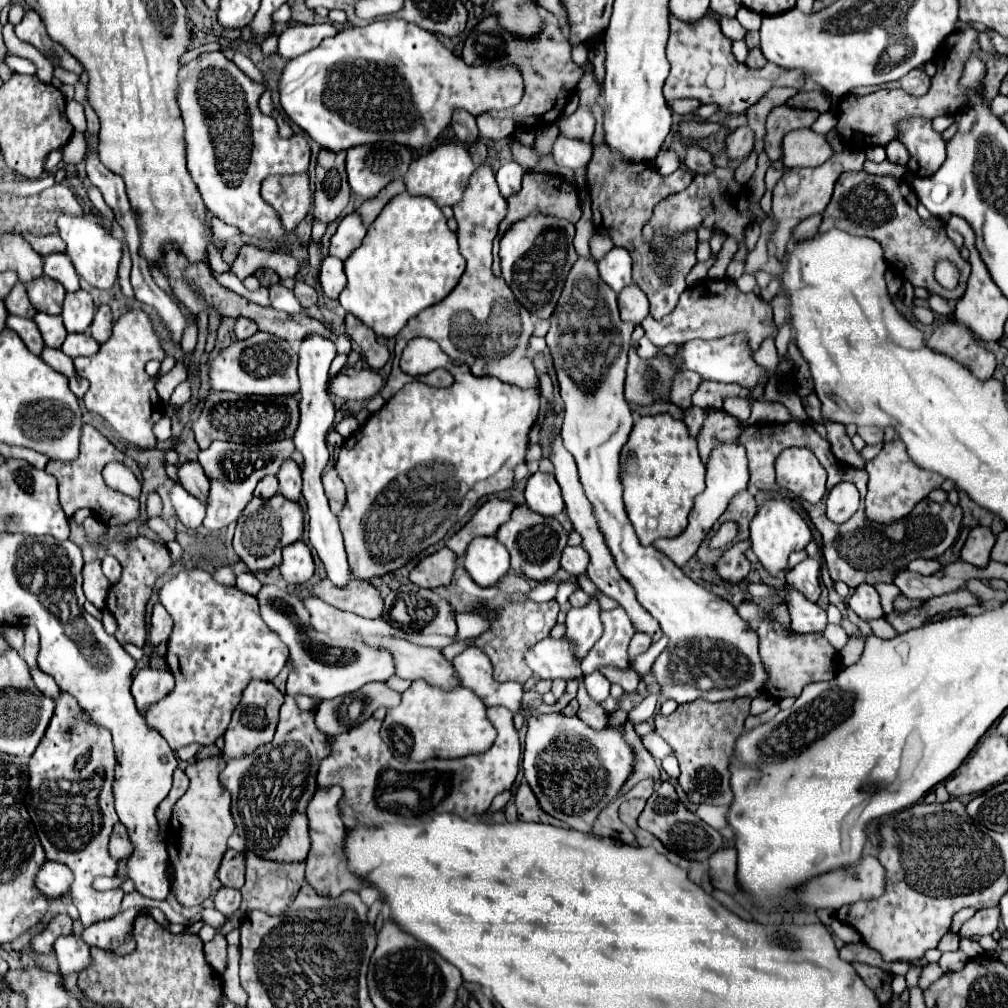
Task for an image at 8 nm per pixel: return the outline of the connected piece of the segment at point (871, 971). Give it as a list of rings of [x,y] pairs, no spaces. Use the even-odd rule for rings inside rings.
[[[852,963],[852,967],[864,979],[864,983],[876,993],[880,1003],[888,1005],[892,999],[892,987],[890,987],[892,973],[878,969],[878,967],[872,967],[872,965],[866,965],[866,963]]]

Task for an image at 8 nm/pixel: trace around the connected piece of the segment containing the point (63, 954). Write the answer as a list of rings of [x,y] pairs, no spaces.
[[[68,935],[68,937],[60,937],[54,943],[54,951],[58,955],[58,963],[60,963],[60,973],[70,975],[70,973],[80,973],[82,969],[86,969],[92,959],[90,959],[90,945],[84,943],[80,937],[76,935]]]

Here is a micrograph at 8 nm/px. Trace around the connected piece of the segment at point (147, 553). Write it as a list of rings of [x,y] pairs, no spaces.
[[[134,537],[134,539],[128,539],[126,543],[110,543],[108,545],[108,553],[112,555],[114,551],[114,557],[120,561],[122,565],[122,579],[112,585],[110,589],[110,599],[106,601],[106,607],[108,611],[116,617],[118,621],[118,631],[116,631],[116,639],[122,643],[122,645],[136,645],[136,647],[144,647],[146,645],[146,603],[152,595],[152,589],[154,589],[154,583],[160,575],[164,575],[170,565],[172,565],[172,559],[168,555],[168,549],[158,543],[158,541],[150,541],[146,537]]]

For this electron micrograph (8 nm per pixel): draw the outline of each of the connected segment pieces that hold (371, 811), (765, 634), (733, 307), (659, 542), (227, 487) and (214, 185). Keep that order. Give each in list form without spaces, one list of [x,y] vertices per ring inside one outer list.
[[[488,707],[486,715],[489,720],[496,720],[496,729],[498,729],[498,737],[486,753],[468,755],[460,759],[428,759],[424,763],[400,763],[398,759],[394,759],[392,753],[388,751],[388,745],[380,739],[382,723],[370,717],[364,723],[360,723],[360,727],[352,727],[352,731],[346,731],[344,735],[334,737],[330,757],[322,759],[320,763],[320,771],[316,777],[318,787],[328,789],[332,785],[340,785],[344,789],[342,817],[348,829],[352,823],[362,823],[368,827],[380,827],[394,821],[428,823],[432,821],[434,815],[440,815],[440,813],[454,813],[458,817],[470,819],[476,813],[488,811],[492,799],[498,793],[504,793],[512,787],[520,769],[520,757],[522,757],[518,731],[514,729],[514,723],[512,723],[512,713],[504,707]]]
[[[762,621],[758,627],[758,637],[760,637],[760,657],[762,657],[764,665],[768,667],[768,675],[770,675],[770,679],[764,687],[764,693],[776,701],[780,701],[784,697],[800,697],[802,689],[808,683],[830,681],[838,673],[838,653],[824,639],[824,635],[794,633],[790,637],[782,637],[772,631],[768,621]]]
[[[706,279],[706,283],[688,287],[682,293],[676,309],[668,317],[660,321],[656,321],[654,317],[646,317],[640,325],[646,331],[646,337],[656,347],[666,347],[670,343],[684,345],[690,339],[716,339],[738,331],[746,331],[748,345],[752,347],[752,351],[756,351],[766,337],[776,335],[772,307],[754,293],[742,293],[730,279],[718,279],[718,281]]]
[[[720,443],[720,447],[716,447],[716,451],[712,451],[712,459],[708,459],[706,489],[700,495],[696,495],[696,499],[694,499],[694,507],[690,511],[690,523],[688,523],[686,531],[674,539],[656,539],[656,543],[652,543],[652,545],[656,549],[660,549],[664,555],[668,555],[668,559],[672,559],[672,563],[676,563],[678,567],[684,567],[696,555],[700,543],[712,531],[718,517],[726,511],[726,505],[730,503],[730,499],[736,493],[744,491],[746,485],[748,485],[748,459],[746,459],[744,445]]]
[[[280,439],[274,443],[260,443],[260,445],[214,441],[206,451],[200,451],[198,463],[204,467],[206,477],[212,483],[210,497],[206,503],[204,527],[216,531],[234,523],[244,511],[244,507],[250,503],[256,483],[266,475],[278,475],[282,463],[292,457],[292,451],[294,451],[292,439]]]
[[[206,53],[180,73],[178,103],[186,127],[188,171],[210,213],[238,227],[242,241],[255,246],[259,240],[280,241],[284,235],[280,215],[260,195],[262,181],[274,173],[306,171],[310,163],[310,145],[304,135],[282,139],[276,121],[258,109],[262,93],[264,87],[248,79],[222,53]]]

